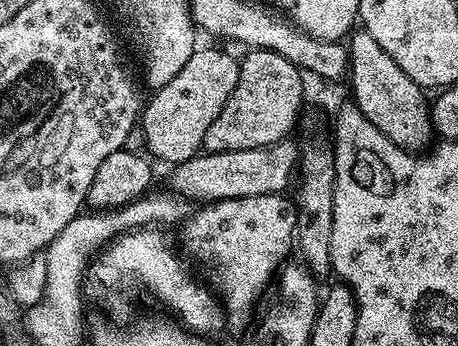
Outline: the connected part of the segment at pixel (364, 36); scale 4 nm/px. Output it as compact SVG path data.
M366 32L350 35L349 53L349 83L351 82L351 94L355 97L352 98L353 105L402 150L426 151L432 145L431 138L434 139L436 133L435 127L431 124L429 98L423 95L426 94L424 87L409 80L409 76L405 76L405 72L397 68L393 56L389 56L389 52L385 52L381 44L377 44L377 40L373 40L373 36Z

